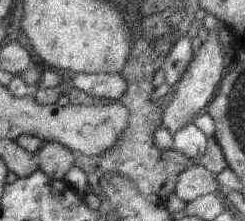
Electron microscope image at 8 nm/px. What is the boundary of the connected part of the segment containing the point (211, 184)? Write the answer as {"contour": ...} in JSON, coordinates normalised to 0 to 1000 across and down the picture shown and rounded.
{"contour":[[[771,751],[751,765],[718,819],[718,882],[747,910],[788,910],[853,873],[890,873],[902,846],[882,796],[833,751]]]}

